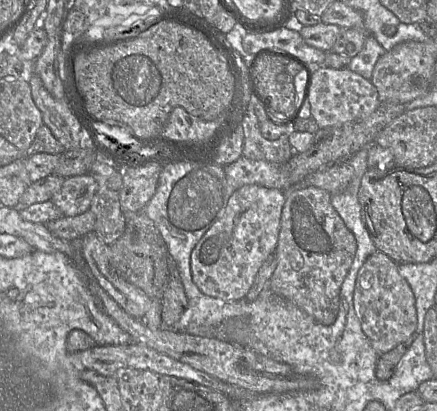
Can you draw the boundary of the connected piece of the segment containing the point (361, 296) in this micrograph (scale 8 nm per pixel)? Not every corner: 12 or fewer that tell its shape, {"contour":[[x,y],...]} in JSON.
{"contour":[[386,254],[358,270],[353,306],[378,355],[417,328],[416,299]]}

